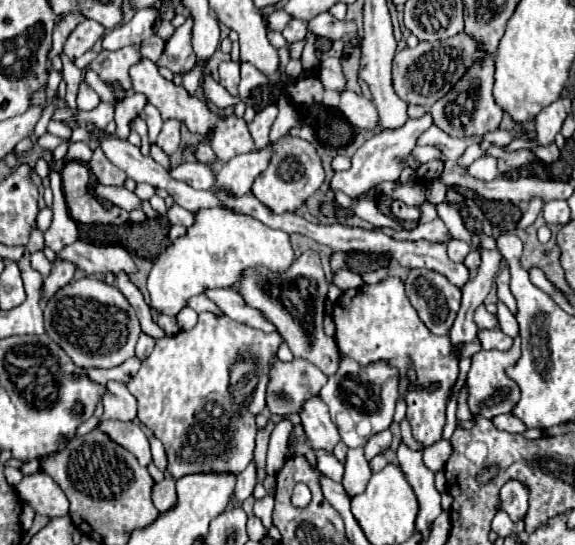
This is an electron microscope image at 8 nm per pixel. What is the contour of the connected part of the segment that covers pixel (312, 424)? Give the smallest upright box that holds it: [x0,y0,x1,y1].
[301,397,341,453]

